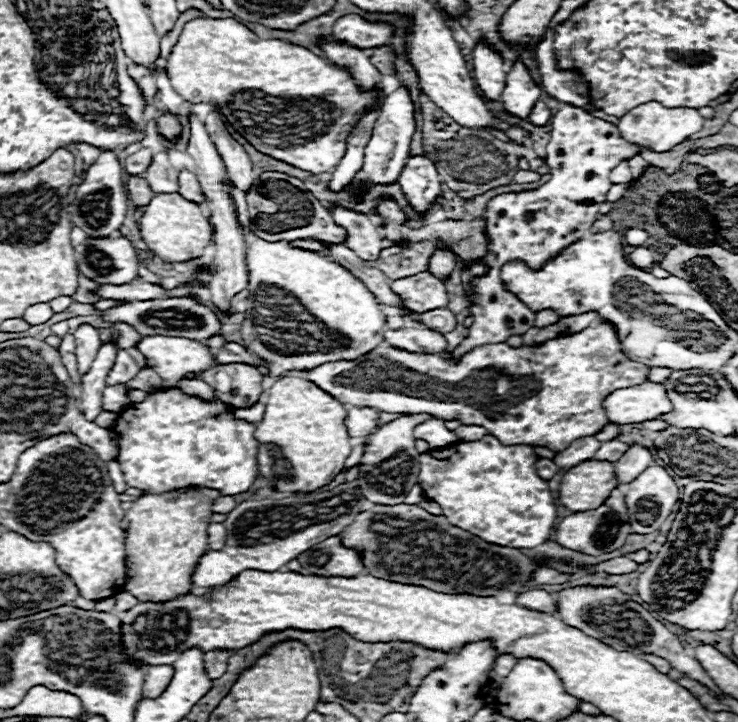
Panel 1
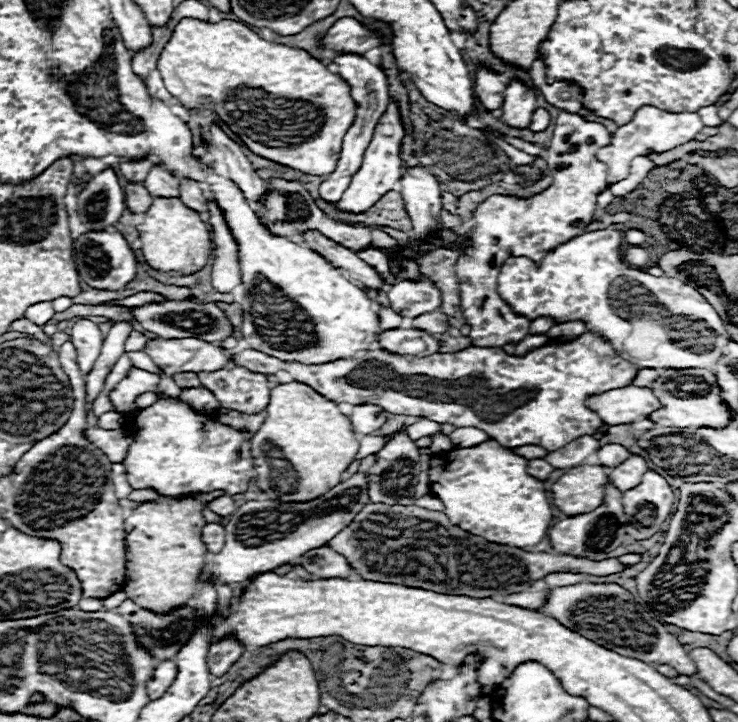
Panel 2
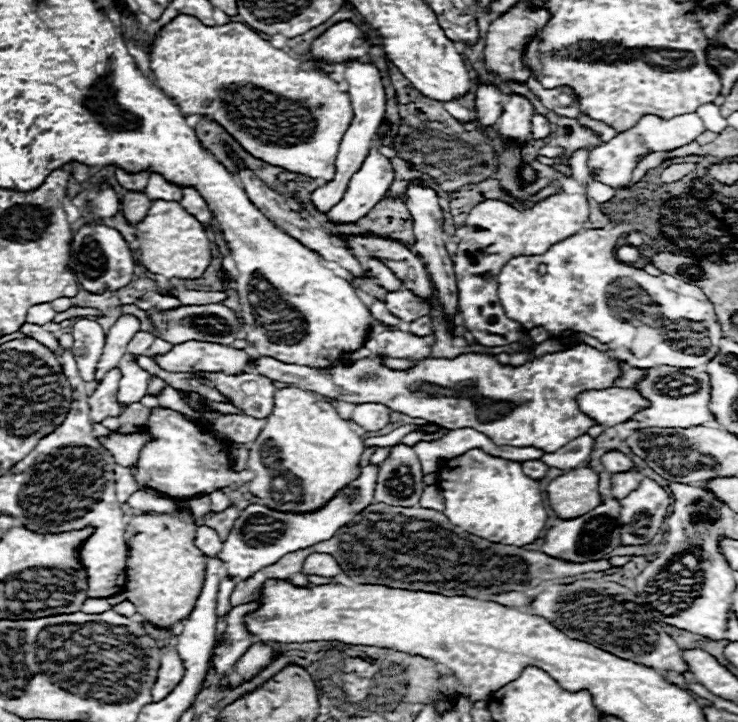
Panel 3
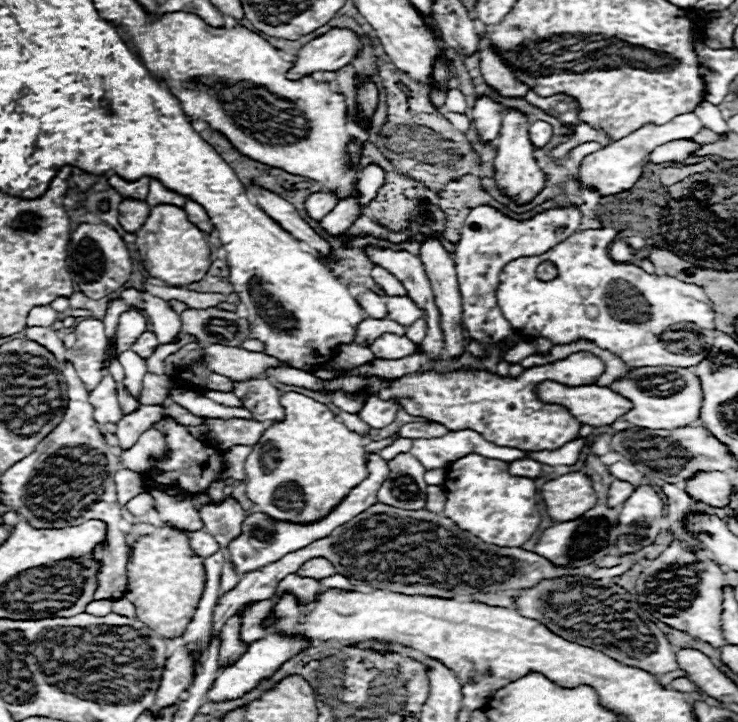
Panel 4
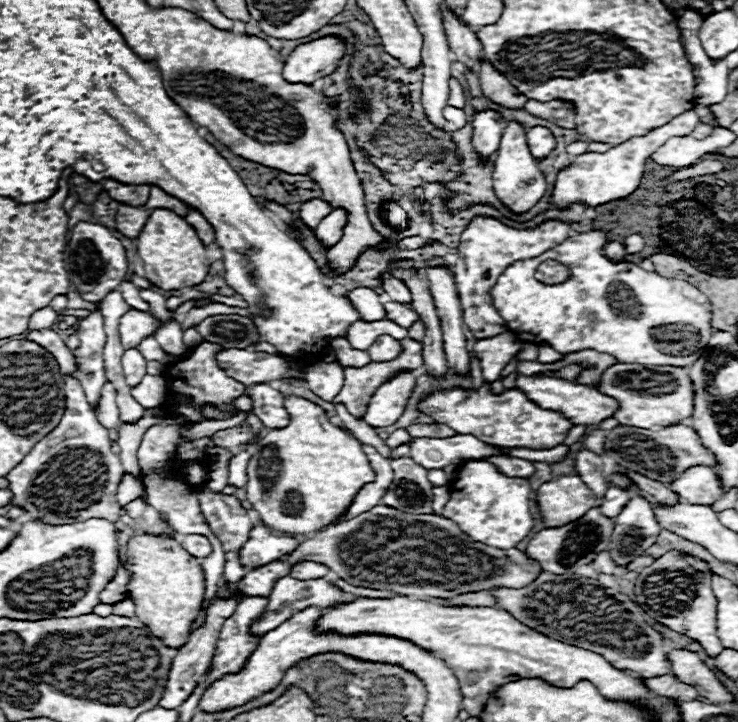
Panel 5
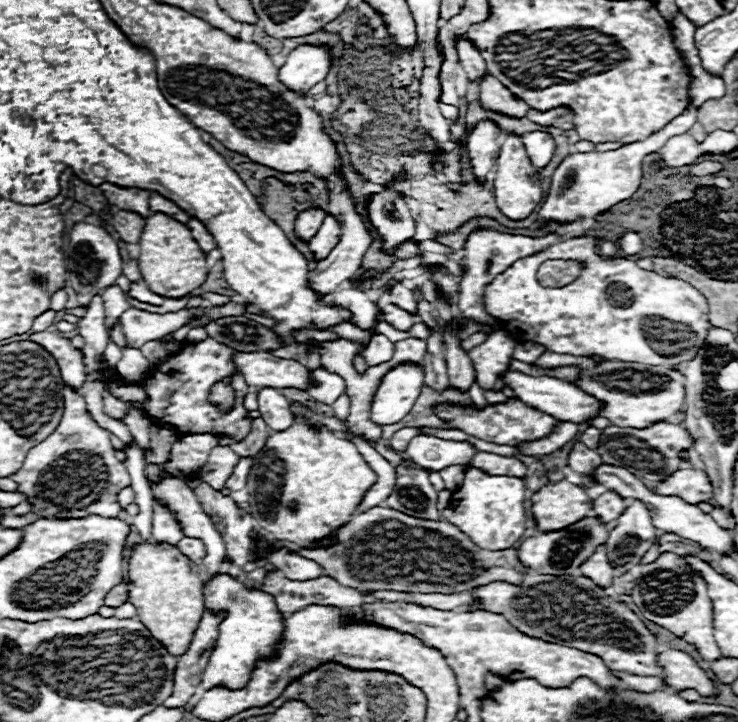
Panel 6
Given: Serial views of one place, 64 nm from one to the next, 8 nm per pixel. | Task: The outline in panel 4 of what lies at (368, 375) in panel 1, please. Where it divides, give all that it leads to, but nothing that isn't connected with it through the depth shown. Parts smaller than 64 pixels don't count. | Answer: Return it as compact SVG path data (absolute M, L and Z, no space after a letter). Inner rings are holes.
M578 352L568 356L566 360L536 366L524 370L518 378L500 378L498 374L488 374L486 370L472 370L472 372L452 372L452 374L438 374L438 372L424 372L416 376L402 376L388 382L366 382L360 378L340 378L330 384L330 390L346 390L356 392L366 388L368 394L378 394L382 398L398 398L398 404L412 416L422 416L432 422L446 426L448 430L474 430L492 444L502 444L508 448L522 448L522 450L556 450L570 442L578 428L582 426L564 406L542 404L536 394L534 386L544 380L558 380L566 386L580 386L592 384L604 372L604 364L590 352ZM282 366L282 368L274 368L268 372L268 376L276 378L282 384L290 384L290 386L300 386L300 388L308 388L308 390L320 390L324 384L320 380L316 380L312 376L312 372L306 370L298 370L298 368L290 368L290 366Z

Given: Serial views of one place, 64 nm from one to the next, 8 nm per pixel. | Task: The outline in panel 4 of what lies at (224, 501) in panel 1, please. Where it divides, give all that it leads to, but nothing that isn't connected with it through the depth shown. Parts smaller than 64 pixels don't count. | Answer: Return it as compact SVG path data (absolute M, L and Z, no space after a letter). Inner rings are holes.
M218 478L208 490L206 490L206 494L212 498L212 500L216 500L216 502L220 502L222 498L224 498L224 486L226 486L226 478Z

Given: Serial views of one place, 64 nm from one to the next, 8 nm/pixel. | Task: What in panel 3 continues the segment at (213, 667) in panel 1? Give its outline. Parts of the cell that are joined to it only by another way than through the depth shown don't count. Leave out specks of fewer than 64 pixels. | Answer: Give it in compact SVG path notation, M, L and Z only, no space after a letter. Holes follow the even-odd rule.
M236 606L234 610L230 610L228 614L228 628L222 636L220 646L214 650L214 668L218 672L218 676L226 674L238 660L240 656L254 644L254 636L248 632L246 628L246 606Z

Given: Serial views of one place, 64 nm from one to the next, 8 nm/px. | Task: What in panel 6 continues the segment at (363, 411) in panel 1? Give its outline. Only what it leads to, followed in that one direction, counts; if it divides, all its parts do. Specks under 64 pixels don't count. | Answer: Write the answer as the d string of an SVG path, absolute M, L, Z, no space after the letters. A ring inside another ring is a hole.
M398 364L392 372L386 372L378 392L372 400L372 422L386 426L400 422L414 406L424 386L422 364Z

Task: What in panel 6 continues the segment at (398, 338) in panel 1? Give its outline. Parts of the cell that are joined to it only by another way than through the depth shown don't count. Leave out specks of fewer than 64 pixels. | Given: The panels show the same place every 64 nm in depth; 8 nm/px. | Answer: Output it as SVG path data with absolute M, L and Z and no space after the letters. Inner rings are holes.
M378 334L364 348L362 356L364 356L364 360L366 360L368 366L374 366L374 364L382 364L382 362L390 360L392 358L392 352L394 352L394 344L386 336Z

